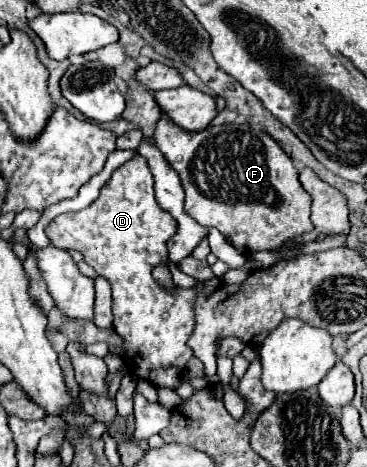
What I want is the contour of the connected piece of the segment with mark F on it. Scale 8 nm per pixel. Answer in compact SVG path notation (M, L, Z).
M162 114L154 128L154 140L160 152L164 152L170 166L180 174L184 192L186 192L186 212L202 226L214 226L236 250L240 252L262 252L276 250L290 238L314 230L310 220L310 202L312 198L304 192L298 170L292 164L292 158L284 154L274 138L252 128L238 124L210 126L202 132L186 132L174 124L168 116Z

